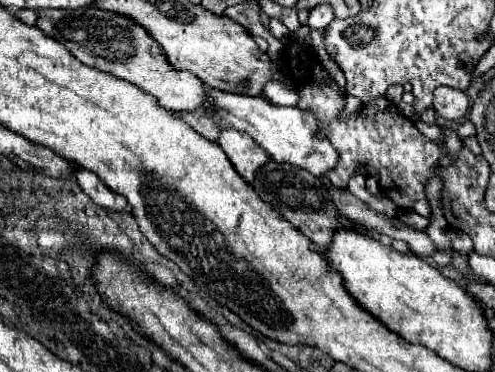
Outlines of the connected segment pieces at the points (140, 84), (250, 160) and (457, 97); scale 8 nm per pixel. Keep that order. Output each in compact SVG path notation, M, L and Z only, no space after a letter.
M82 7L82 9L40 9L36 11L36 27L42 29L44 35L60 41L78 61L84 65L96 67L104 73L112 73L118 79L124 79L144 93L156 97L158 105L170 111L208 111L208 87L202 85L198 77L186 71L174 69L166 57L162 57L162 49L154 45L150 35L134 25L126 17L116 17L112 13Z
M224 129L218 137L218 145L224 149L226 157L244 181L252 181L254 171L270 159L264 149L258 149L258 145L250 141L250 137L244 133L234 133L234 129Z
M438 87L434 91L434 109L446 121L462 119L468 111L468 95L458 89Z

